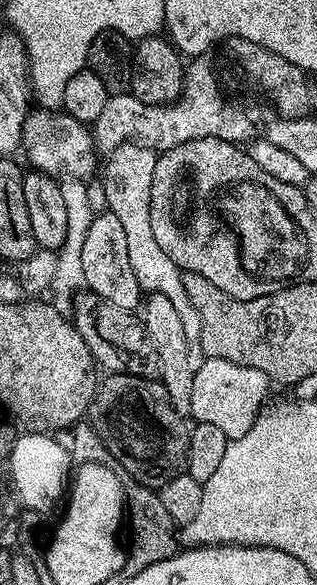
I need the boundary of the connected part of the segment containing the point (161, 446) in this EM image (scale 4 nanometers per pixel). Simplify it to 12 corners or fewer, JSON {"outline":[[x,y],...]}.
{"outline":[[160,380],[98,384],[96,440],[160,490],[185,468],[190,426]]}

